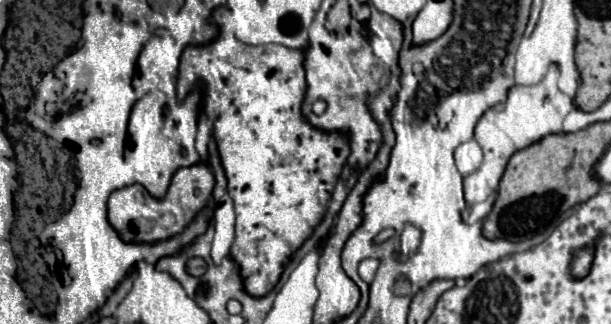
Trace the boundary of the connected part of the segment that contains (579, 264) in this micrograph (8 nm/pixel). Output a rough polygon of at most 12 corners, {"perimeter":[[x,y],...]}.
{"perimeter":[[584,246],[570,264],[572,278],[588,276],[594,246]]}

